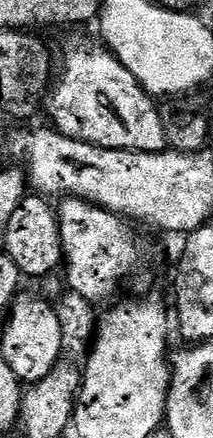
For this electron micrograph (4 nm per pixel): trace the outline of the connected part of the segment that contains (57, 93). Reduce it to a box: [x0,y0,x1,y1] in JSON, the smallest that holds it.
[47,45,166,153]

